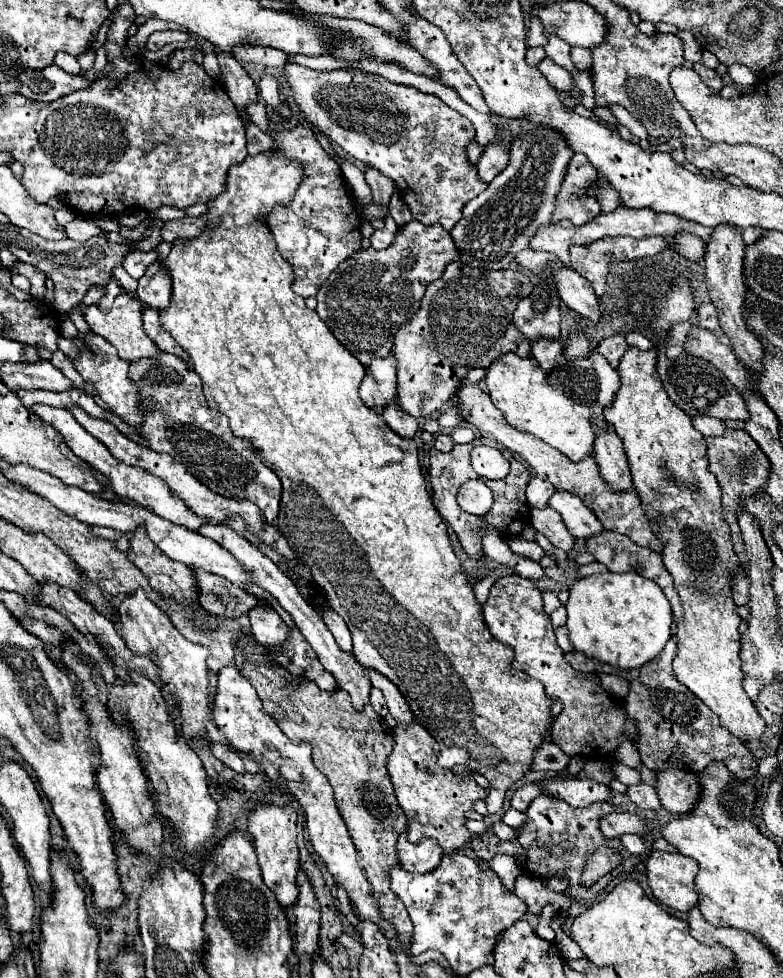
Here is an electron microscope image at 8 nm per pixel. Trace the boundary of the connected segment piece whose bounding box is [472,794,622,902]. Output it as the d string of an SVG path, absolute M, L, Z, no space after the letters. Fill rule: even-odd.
M540 794L530 808L526 810L528 822L518 828L518 838L512 842L504 842L500 838L496 838L492 832L486 832L482 836L474 836L472 840L472 848L476 852L478 858L482 860L492 860L496 854L510 854L514 858L520 860L520 866L526 868L526 874L534 874L536 878L544 878L544 876L554 876L554 874L562 874L568 878L570 882L570 896L576 900L586 900L592 902L596 898L598 892L602 892L606 888L606 884L614 878L614 876L604 876L600 878L592 888L582 888L580 884L580 876L584 872L584 864L588 860L588 856L596 850L600 850L602 846L612 846L616 850L622 850L622 844L618 838L614 840L606 840L600 830L598 830L598 822L604 814L614 812L614 808L608 802L595 802L585 808L572 808L570 804L566 804L564 800L556 800L554 796L548 794Z

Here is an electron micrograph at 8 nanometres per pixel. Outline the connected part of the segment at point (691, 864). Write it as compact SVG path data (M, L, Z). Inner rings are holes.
M654 850L646 862L646 876L652 894L666 906L686 912L696 906L698 896L694 892L694 878L698 864L678 852Z

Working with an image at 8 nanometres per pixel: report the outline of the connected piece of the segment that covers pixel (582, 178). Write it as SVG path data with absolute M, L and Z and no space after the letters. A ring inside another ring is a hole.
M574 154L562 188L556 198L556 210L552 214L552 222L560 222L568 218L574 224L584 224L600 214L600 204L586 194L586 188L592 180L598 180L598 173L584 154Z

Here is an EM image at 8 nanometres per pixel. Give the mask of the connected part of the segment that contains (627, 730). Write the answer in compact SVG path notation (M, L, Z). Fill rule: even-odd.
M506 576L498 580L486 604L482 606L484 622L490 630L490 634L512 646L514 650L514 670L524 670L530 678L542 682L546 696L552 702L562 704L562 712L554 718L550 736L552 742L566 754L582 754L592 760L602 760L612 754L618 746L618 736L626 736L634 740L636 726L632 720L626 718L622 702L612 704L612 698L608 692L604 692L598 684L596 674L584 674L576 672L566 660L562 648L556 644L554 628L550 624L550 618L542 610L542 592L536 588L536 584L524 576Z

